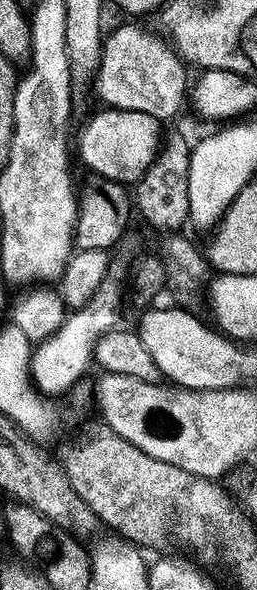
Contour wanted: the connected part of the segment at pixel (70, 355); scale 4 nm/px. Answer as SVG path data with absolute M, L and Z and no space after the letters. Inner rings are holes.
M118 264L111 265L106 271L106 278L100 284L100 288L96 288L92 300L67 313L58 330L33 347L30 374L38 392L46 396L60 394L66 390L68 392L81 381L80 376L85 372L88 364L91 365L96 340L115 325L113 322L117 320L118 309L122 306L122 281L125 283L127 278L126 270L122 271Z

